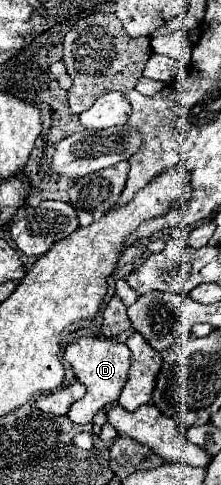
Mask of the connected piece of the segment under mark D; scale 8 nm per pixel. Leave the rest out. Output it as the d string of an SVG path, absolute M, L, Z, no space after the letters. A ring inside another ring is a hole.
M79 337L77 341L71 341L65 347L65 359L73 367L77 381L81 381L87 387L85 397L71 405L67 417L73 423L91 423L93 415L99 409L117 401L131 367L129 349L125 343L117 343L113 337Z

